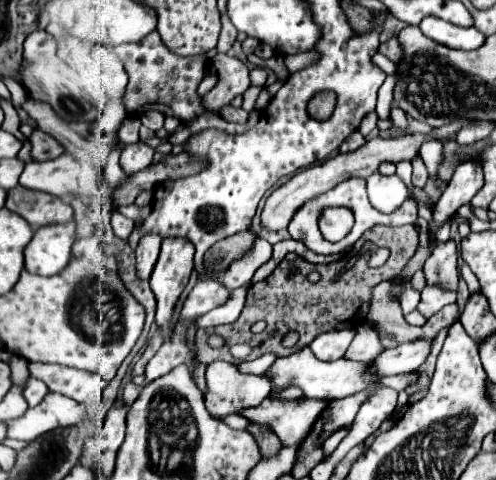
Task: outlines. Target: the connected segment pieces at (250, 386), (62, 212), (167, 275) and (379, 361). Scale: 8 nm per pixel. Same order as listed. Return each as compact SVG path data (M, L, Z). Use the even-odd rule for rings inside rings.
M214 361L206 369L205 406L207 411L216 419L229 414L237 414L243 409L258 406L264 397L272 393L270 381L262 375L238 373L232 363L226 361Z
M20 185L8 191L6 209L22 215L32 229L74 221L74 209L70 207L68 201L56 195L50 195L44 191L32 191Z
M166 239L156 267L150 277L150 287L156 295L156 323L168 325L174 303L184 291L194 269L194 245L188 239Z
M414 341L402 343L394 349L384 349L372 363L370 371L374 377L382 379L388 375L412 373L416 371L430 353L430 341Z

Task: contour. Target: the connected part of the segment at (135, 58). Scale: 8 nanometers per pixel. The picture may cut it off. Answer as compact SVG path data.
M152 31L146 35L146 39L130 45L118 45L122 49L122 59L126 63L126 71L130 75L128 87L122 95L122 105L128 115L138 115L138 103L140 113L144 111L160 111L164 117L176 117L182 123L194 121L202 115L204 101L198 95L198 85L204 79L204 71L208 65L208 55L194 55L194 57L178 57L168 51L168 47L162 43L160 33Z

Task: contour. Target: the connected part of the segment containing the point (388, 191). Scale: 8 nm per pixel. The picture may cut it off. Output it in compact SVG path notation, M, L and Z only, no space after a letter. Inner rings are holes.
M374 171L366 179L366 185L368 185L370 203L382 213L390 213L398 209L400 203L408 199L408 189L396 175L388 177L388 175L382 175L380 171Z

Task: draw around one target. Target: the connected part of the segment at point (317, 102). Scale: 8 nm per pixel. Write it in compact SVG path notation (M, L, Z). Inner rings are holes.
M320 93L310 101L310 113L316 119L328 119L334 109L334 93Z

